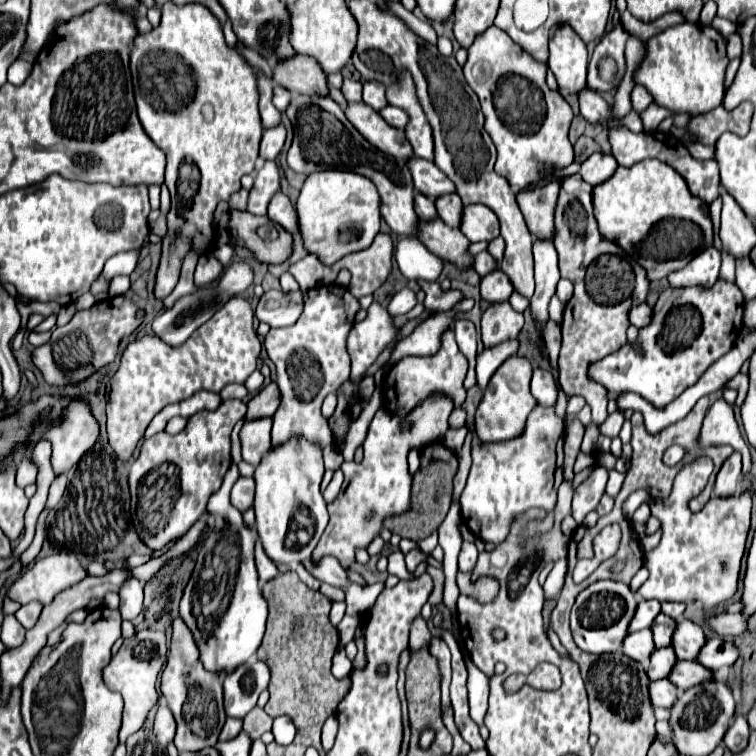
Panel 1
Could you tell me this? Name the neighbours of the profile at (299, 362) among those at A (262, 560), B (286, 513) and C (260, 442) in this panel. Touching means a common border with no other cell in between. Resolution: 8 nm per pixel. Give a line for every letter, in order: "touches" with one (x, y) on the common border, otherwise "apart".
A: apart
B: touches (298, 437)
C: touches (270, 432)

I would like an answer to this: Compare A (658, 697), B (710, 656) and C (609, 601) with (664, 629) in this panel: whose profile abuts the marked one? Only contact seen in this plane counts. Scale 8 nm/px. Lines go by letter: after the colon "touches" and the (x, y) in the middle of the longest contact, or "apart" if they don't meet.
A: apart
B: apart
C: apart

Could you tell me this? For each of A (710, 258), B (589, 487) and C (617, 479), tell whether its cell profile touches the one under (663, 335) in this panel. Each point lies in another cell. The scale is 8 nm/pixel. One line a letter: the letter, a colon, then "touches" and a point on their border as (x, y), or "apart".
A: touches (695, 286)
B: apart
C: apart

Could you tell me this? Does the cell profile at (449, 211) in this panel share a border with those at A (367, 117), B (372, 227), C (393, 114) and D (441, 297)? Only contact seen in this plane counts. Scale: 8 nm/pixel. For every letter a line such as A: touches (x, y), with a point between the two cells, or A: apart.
A: apart
B: apart
C: apart
D: apart

